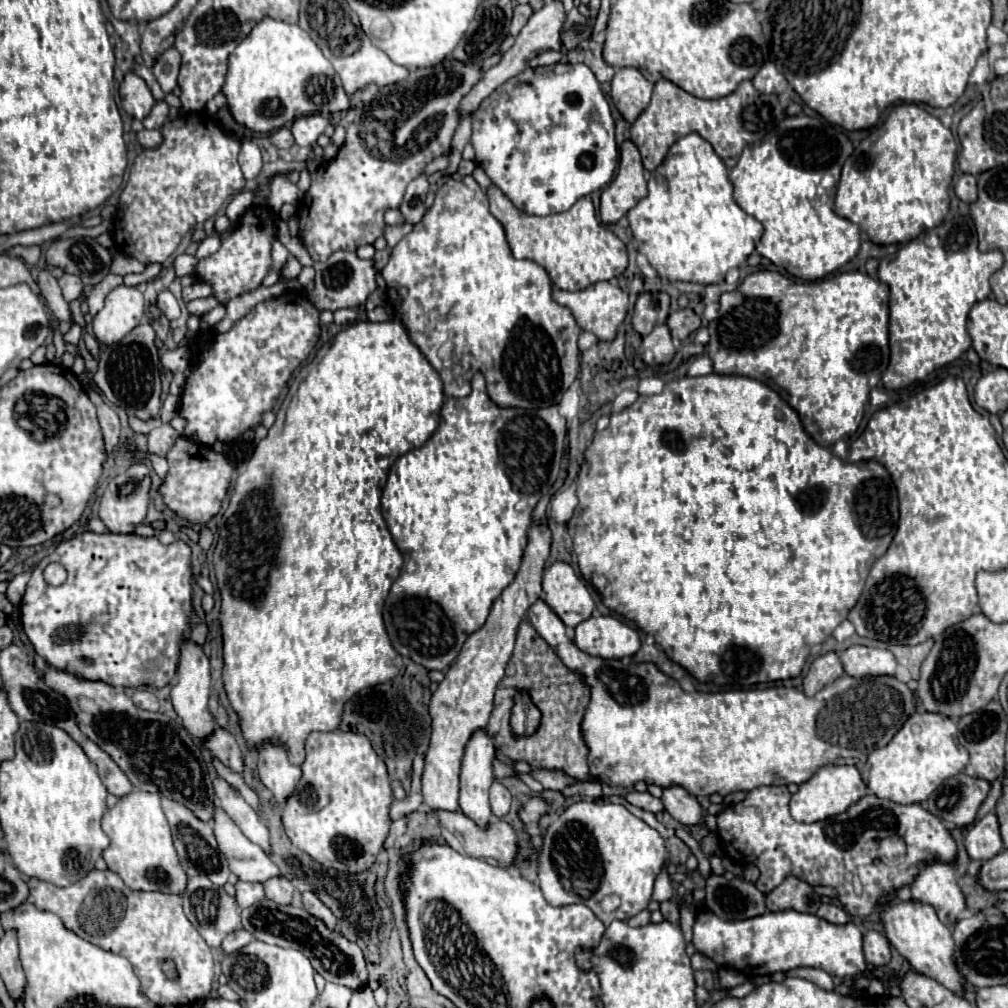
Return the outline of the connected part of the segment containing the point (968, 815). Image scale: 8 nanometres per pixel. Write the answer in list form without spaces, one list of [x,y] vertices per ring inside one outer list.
[[[958,774],[948,778],[928,798],[928,810],[940,820],[948,820],[958,828],[974,822],[976,812],[988,796],[990,784],[980,778]]]

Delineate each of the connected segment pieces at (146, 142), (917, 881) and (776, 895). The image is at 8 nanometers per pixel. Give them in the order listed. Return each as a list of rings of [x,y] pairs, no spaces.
[[[140,130],[138,134],[136,134],[136,138],[138,138],[138,142],[144,146],[144,148],[156,148],[156,146],[160,146],[160,142],[162,142],[162,136],[160,136],[160,130]]]
[[[948,862],[926,864],[910,884],[912,898],[934,906],[938,918],[946,926],[954,926],[966,908],[964,894],[956,882],[956,870]]]
[[[786,876],[784,882],[766,896],[766,906],[770,912],[796,910],[796,912],[816,914],[820,904],[822,900],[814,892],[814,886],[796,876]]]

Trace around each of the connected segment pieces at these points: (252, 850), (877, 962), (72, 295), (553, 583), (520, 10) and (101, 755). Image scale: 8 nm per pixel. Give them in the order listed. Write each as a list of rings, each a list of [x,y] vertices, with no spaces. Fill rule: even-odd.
[[[222,808],[214,810],[212,826],[214,826],[220,852],[228,858],[230,870],[240,880],[266,882],[268,878],[280,874],[278,866],[270,860],[270,856],[264,854],[260,846],[252,844]]]
[[[868,930],[864,934],[864,956],[872,966],[886,966],[890,962],[888,938],[878,930]]]
[[[64,274],[58,280],[58,286],[62,288],[62,296],[66,302],[72,302],[82,294],[82,282],[80,282],[80,278],[76,278],[72,274]]]
[[[554,562],[544,570],[542,600],[570,628],[576,628],[594,612],[594,600],[584,580],[568,562]]]
[[[518,4],[514,8],[514,18],[512,18],[512,26],[510,26],[510,34],[518,36],[518,32],[522,30],[522,26],[528,22],[528,18],[532,16],[532,8],[530,4]]]
[[[86,740],[82,744],[82,750],[90,758],[90,762],[96,766],[98,776],[110,794],[124,796],[124,794],[128,794],[128,790],[132,790],[132,784],[126,778],[126,774],[116,766],[116,762],[104,750],[100,750],[100,746],[96,746],[92,740]]]

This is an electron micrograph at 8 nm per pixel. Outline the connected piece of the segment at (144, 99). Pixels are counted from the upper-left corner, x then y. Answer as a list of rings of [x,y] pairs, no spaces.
[[[128,72],[124,82],[120,84],[120,98],[124,112],[136,120],[144,120],[150,114],[152,106],[156,104],[146,82],[134,72]]]

